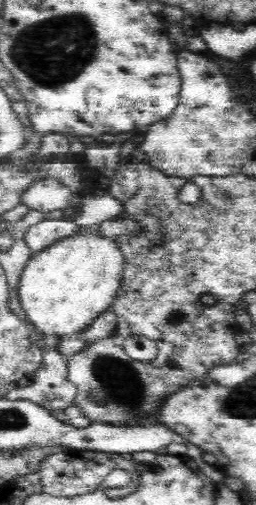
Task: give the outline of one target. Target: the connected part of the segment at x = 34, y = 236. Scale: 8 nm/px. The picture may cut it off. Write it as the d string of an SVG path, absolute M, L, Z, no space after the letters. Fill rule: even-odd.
M66 216L60 219L44 219L28 227L24 239L33 252L42 251L62 237L78 233L80 226Z

